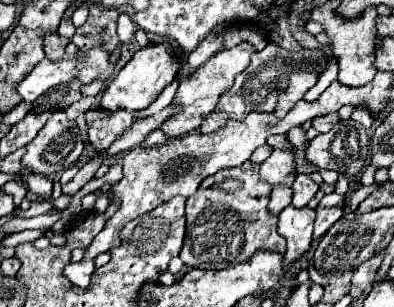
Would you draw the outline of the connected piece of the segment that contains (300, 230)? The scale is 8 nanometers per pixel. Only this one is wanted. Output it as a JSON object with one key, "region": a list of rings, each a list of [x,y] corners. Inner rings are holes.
{"region":[[[288,205],[278,215],[278,233],[286,237],[286,245],[288,245],[284,261],[294,263],[308,251],[312,241],[314,219],[316,219],[316,213],[310,207],[298,209],[292,205]]]}

